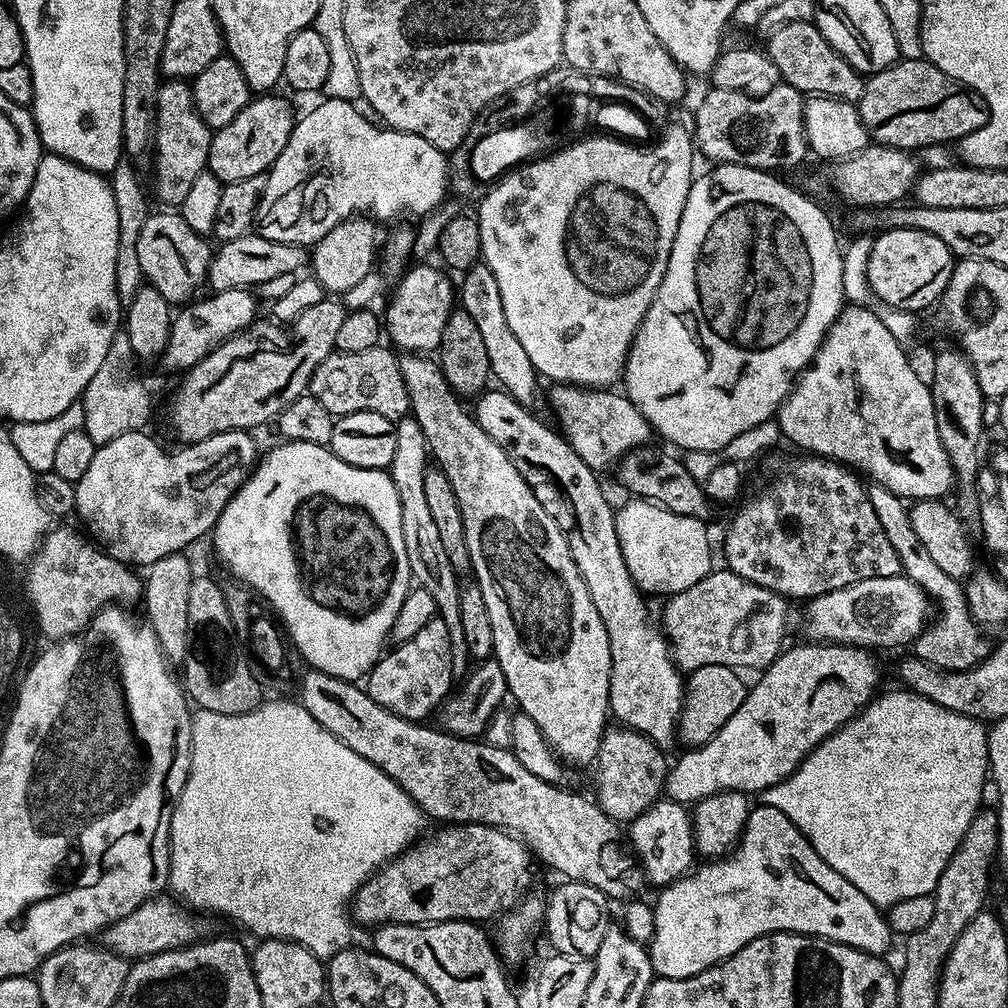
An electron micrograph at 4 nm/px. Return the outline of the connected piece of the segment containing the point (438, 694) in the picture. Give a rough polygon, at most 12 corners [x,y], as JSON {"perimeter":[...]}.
{"perimeter":[[428,620],[385,651],[366,691],[427,721],[454,688],[450,630]]}

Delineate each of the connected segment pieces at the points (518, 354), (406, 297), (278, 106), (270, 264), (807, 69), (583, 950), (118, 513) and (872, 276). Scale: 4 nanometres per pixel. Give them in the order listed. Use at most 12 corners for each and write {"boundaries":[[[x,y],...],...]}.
{"boundaries":[[[483,262],[458,280],[458,304],[486,345],[488,371],[525,406],[541,377]],[[432,262],[397,279],[382,312],[404,354],[435,353],[454,311],[453,281]],[[257,95],[215,129],[207,171],[224,184],[267,173],[292,133],[291,106]],[[251,232],[213,253],[212,292],[262,286],[309,265],[305,245]],[[816,29],[766,36],[781,81],[859,105],[865,77]],[[577,880],[547,893],[551,951],[593,958],[609,897]],[[245,429],[164,453],[99,445],[75,513],[144,568],[216,527],[260,452]],[[890,228],[871,243],[877,301],[920,314],[943,296],[942,238]]]}

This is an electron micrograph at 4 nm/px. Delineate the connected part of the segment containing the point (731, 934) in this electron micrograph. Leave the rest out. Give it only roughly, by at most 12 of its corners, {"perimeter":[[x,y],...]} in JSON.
{"perimeter":[[777,808],[663,885],[646,949],[681,980],[771,932],[879,957],[885,913]]}

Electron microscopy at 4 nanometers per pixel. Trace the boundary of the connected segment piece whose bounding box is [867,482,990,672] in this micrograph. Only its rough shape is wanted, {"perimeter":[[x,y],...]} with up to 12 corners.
{"perimeter":[[867,485],[870,506],[903,575],[940,607],[914,641],[922,662],[946,672],[987,658],[989,638],[961,581],[918,542],[909,505]]}

